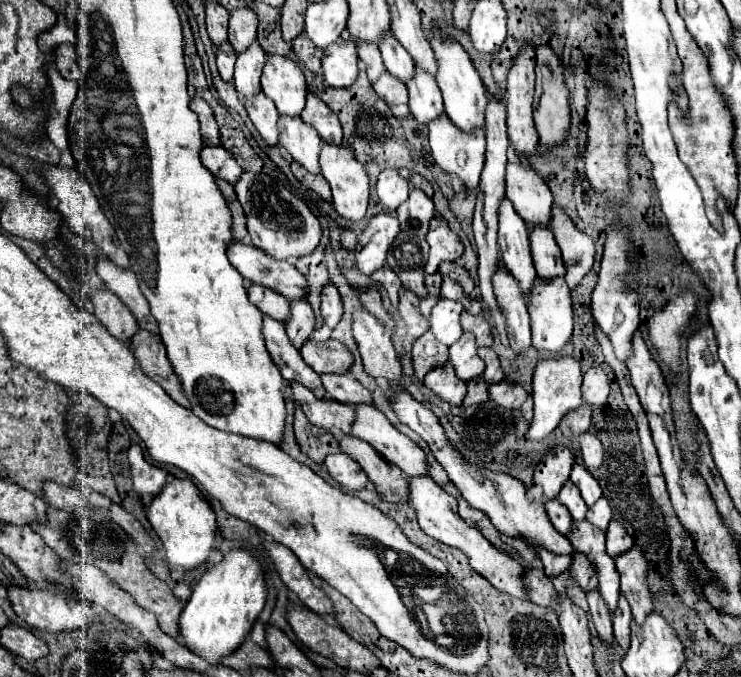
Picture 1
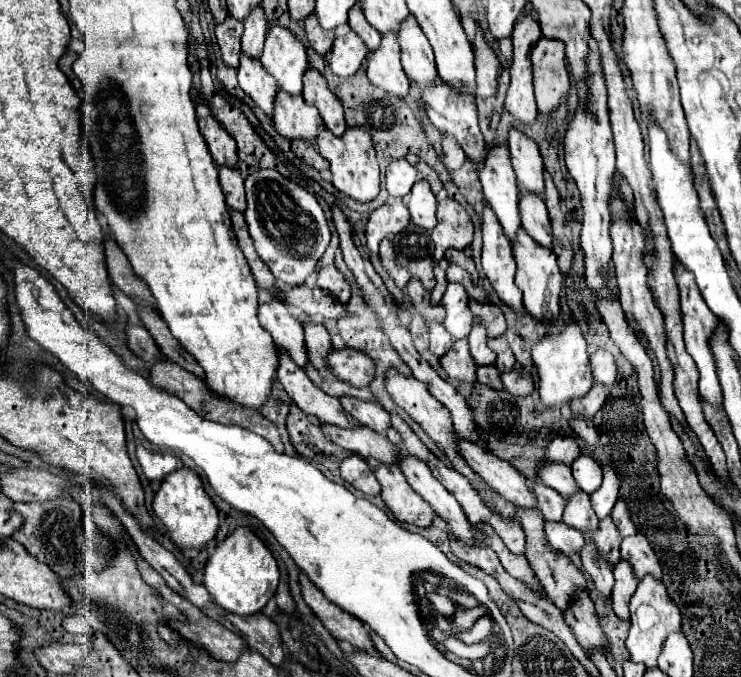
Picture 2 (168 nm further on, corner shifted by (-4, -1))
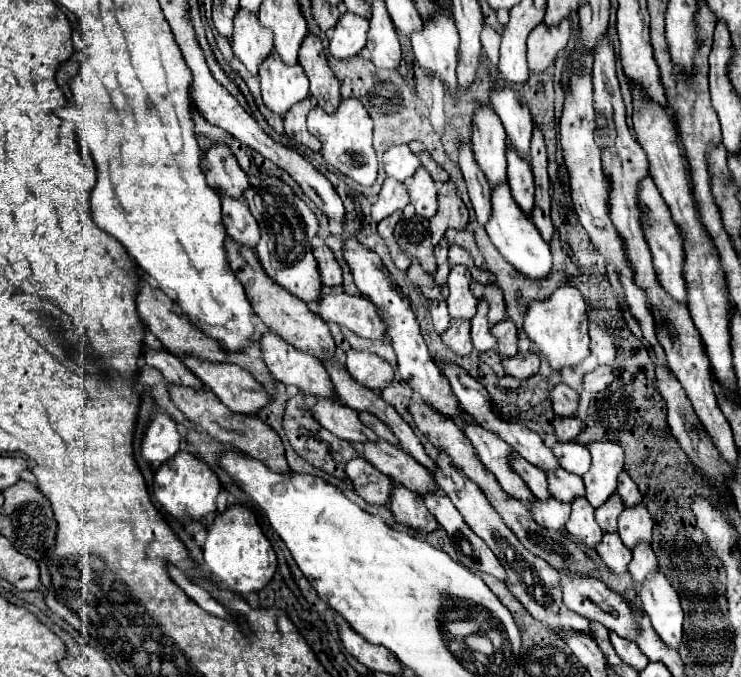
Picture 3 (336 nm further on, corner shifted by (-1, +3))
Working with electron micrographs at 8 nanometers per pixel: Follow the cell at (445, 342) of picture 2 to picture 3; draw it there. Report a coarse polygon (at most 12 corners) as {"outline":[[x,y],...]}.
{"outline":[[433,300],[429,312],[437,332],[449,326],[447,302]]}

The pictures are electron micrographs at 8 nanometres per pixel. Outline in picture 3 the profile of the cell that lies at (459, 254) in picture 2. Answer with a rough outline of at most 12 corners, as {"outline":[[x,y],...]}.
{"outline":[[449,228],[445,238],[449,244],[459,244],[473,256],[481,268],[483,254],[475,244],[473,232],[467,228]]}

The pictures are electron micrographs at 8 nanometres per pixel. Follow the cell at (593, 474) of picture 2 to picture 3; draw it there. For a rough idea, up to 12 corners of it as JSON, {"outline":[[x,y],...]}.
{"outline":[[553,442],[561,468],[583,476],[591,456],[583,444]]}

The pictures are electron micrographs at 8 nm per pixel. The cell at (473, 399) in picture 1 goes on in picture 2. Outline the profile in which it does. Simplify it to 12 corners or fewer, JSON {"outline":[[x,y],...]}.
{"outline":[[478,368],[478,384],[500,390],[500,372]]}

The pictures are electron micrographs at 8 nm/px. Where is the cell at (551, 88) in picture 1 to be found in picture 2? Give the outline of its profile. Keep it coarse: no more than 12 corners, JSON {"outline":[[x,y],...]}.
{"outline":[[560,40],[532,50],[538,112],[550,116],[566,100],[570,72]]}

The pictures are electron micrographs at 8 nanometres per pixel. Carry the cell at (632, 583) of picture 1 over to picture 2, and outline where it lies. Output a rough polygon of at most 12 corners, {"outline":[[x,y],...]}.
{"outline":[[644,534],[622,540],[620,558],[642,580],[662,578],[658,558]]}

